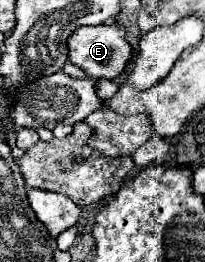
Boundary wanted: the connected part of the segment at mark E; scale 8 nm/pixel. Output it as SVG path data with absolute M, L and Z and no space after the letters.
M117 22L99 24L99 26L81 26L69 36L69 62L79 66L87 76L99 78L117 78L123 70L127 60L131 58L131 46L125 40L125 28Z

